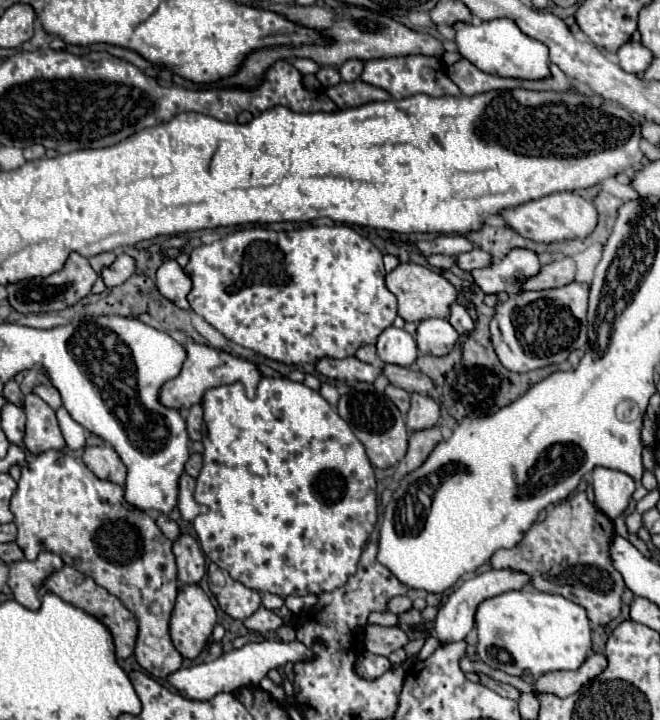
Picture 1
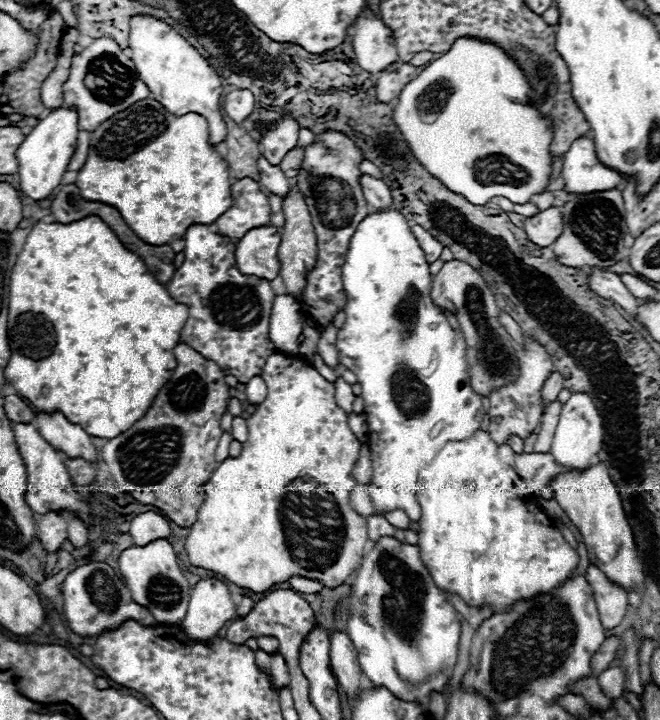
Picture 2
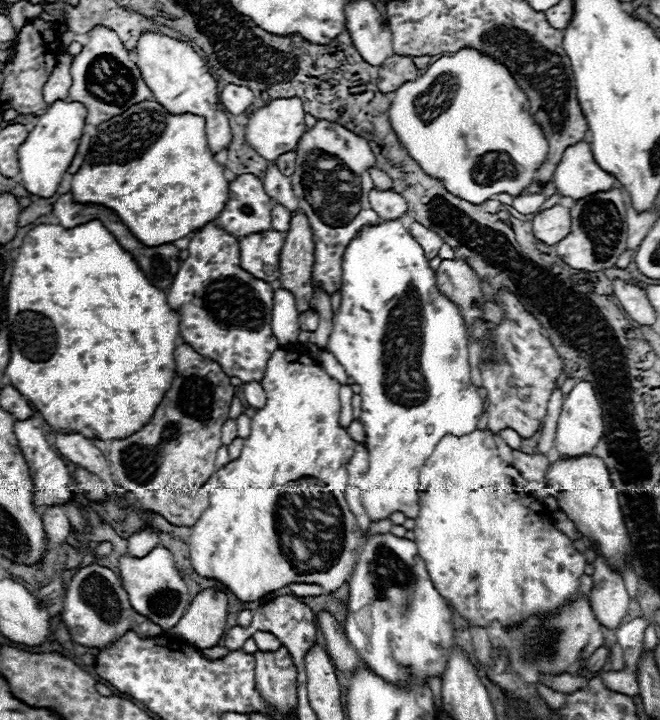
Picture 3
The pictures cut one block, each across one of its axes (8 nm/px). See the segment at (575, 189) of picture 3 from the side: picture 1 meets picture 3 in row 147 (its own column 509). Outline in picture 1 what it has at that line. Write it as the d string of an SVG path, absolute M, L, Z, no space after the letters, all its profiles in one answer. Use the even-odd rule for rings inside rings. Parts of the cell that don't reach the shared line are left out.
M488 570L480 576L474 576L470 580L466 580L460 588L456 588L446 604L440 606L438 610L438 616L434 620L434 632L438 636L438 640L442 644L452 644L452 642L462 642L466 638L466 634L474 628L474 614L476 614L476 608L482 600L486 598L492 598L492 596L498 596L502 592L508 592L508 590L520 590L528 584L528 576L522 574L522 572L514 572L514 570Z

